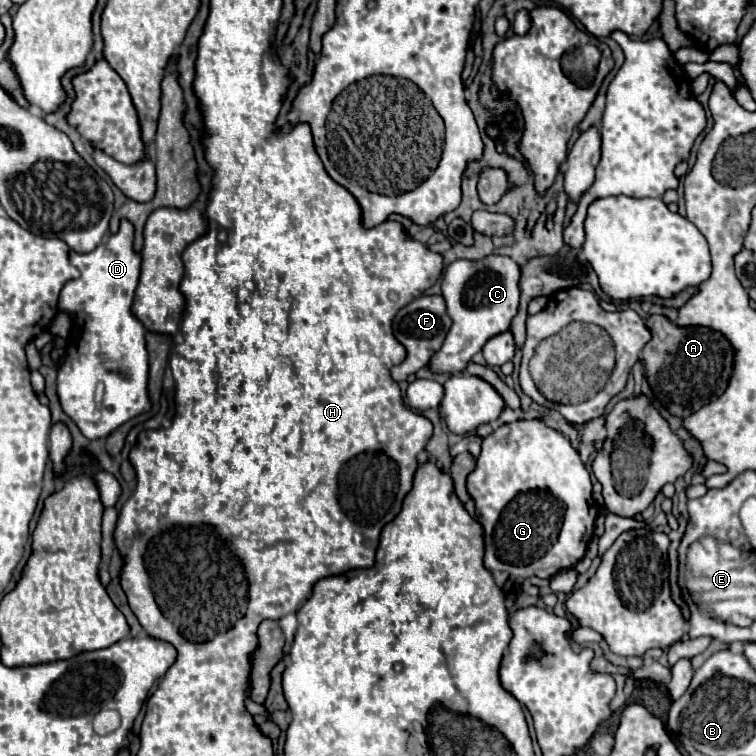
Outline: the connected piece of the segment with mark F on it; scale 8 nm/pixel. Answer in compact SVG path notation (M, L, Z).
M435 294L433 296L421 296L417 300L409 302L407 306L403 306L393 320L393 334L405 346L407 358L399 366L391 368L393 380L395 382L407 380L409 374L415 374L421 368L427 368L433 354L439 352L439 348L443 346L443 340L445 340L449 328L451 328L451 318L447 314L447 306L445 306L443 296L435 296Z

